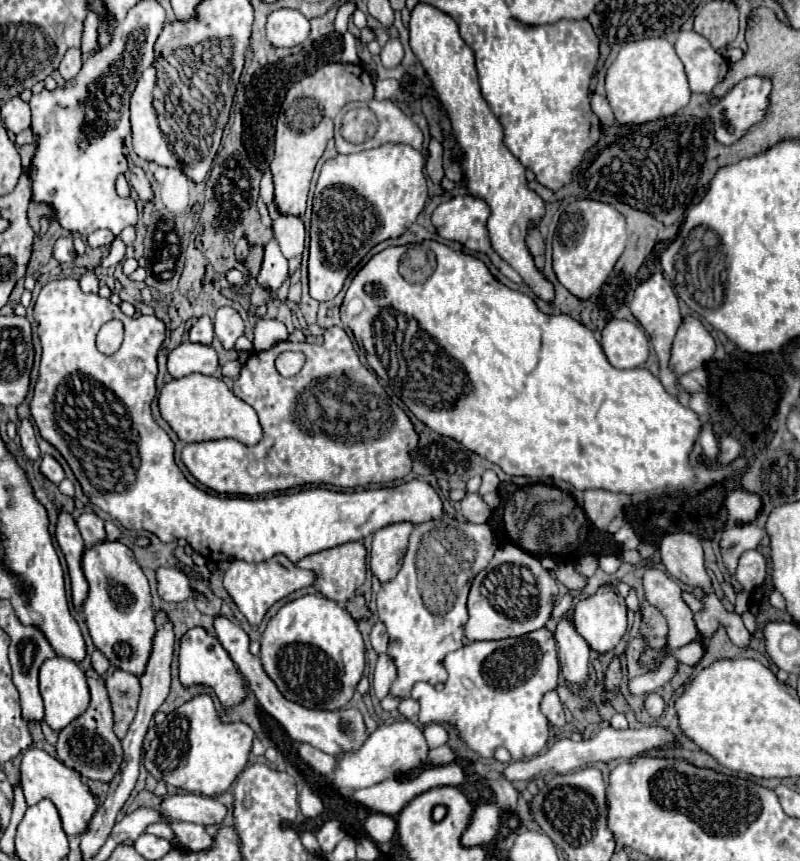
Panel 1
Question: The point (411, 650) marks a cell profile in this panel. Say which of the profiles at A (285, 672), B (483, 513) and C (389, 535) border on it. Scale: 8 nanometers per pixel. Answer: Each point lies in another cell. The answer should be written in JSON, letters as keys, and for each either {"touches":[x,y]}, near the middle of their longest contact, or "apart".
{"A":"apart","B":{"touches":[473,522]},"C":{"touches":[403,557]}}

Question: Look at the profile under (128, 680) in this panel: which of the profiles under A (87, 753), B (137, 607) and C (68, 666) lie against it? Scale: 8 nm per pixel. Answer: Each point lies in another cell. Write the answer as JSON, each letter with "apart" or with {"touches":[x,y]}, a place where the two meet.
{"A":{"touches":[111,710]},"B":{"touches":[126,671]},"C":"apart"}

